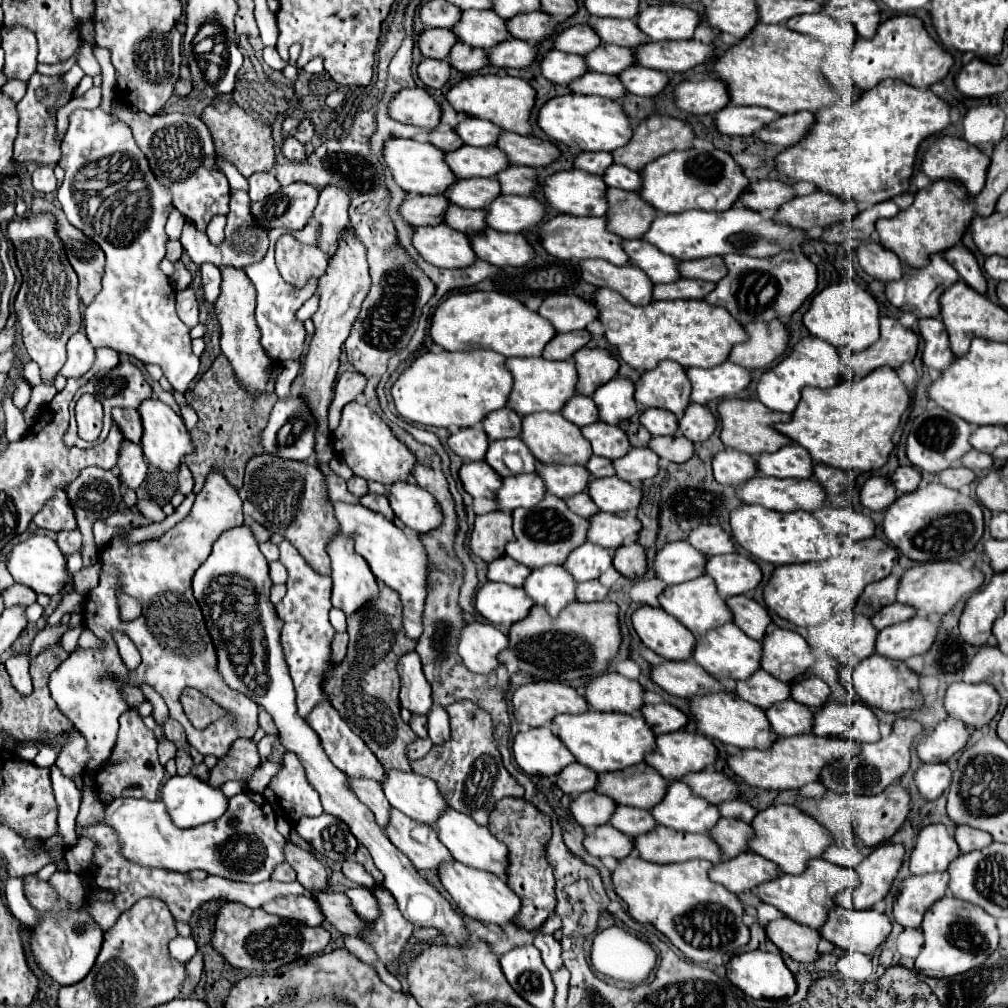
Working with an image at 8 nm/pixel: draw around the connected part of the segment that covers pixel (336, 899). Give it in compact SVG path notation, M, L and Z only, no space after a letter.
M311 891L311 895L317 901L321 913L325 913L323 917L343 935L359 935L359 931L367 927L365 921L357 921L357 917L353 917L353 909L349 909L349 899L345 893Z

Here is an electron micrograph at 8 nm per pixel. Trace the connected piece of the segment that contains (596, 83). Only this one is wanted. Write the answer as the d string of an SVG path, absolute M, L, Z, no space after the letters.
M585 73L571 81L569 91L579 95L599 95L607 99L619 99L625 95L625 87L617 81L615 75L601 75L601 73Z

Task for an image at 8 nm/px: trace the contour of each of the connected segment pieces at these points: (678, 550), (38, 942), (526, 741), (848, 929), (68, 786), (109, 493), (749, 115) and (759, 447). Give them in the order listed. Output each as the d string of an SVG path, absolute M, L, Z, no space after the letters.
M687 541L665 543L655 555L653 571L667 585L677 585L703 575L705 561L707 557L697 553L697 549L693 549Z
M71 911L65 917L47 915L37 929L31 931L31 951L39 963L39 967L59 985L75 985L79 983L93 967L103 943L103 933L85 917L85 913Z
M549 727L519 731L513 741L513 755L517 765L529 775L557 775L573 763L573 755L553 737Z
M833 907L819 935L843 951L875 951L889 935L891 921L883 913Z
M57 765L49 767L51 771L51 781L53 781L53 791L55 791L55 801L59 807L59 817L57 817L57 835L63 837L65 845L71 849L77 845L77 833L75 833L75 819L79 813L79 803L81 795L75 783L61 773Z
M85 467L79 471L79 475L65 485L65 493L69 497L69 503L75 511L75 519L77 519L77 527L83 535L83 549L81 549L81 557L83 557L83 567L95 565L97 563L97 545L93 541L93 533L91 527L95 521L109 517L111 513L115 513L121 505L121 483L117 481L117 473L115 471L105 471L99 467Z
M727 105L713 115L713 123L723 135L751 135L753 131L767 125L767 121L777 119L779 113L763 107L735 107Z
M723 399L717 405L717 413L721 417L721 441L727 447L745 451L749 455L759 455L765 451L777 451L779 447L791 443L791 439L787 439L785 435L777 433L771 427L771 423L775 423L775 421L789 421L791 415L771 411L765 405L761 405L759 399Z

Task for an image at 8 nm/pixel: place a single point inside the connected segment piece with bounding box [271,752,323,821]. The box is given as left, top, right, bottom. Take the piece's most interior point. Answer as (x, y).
(297, 797)

